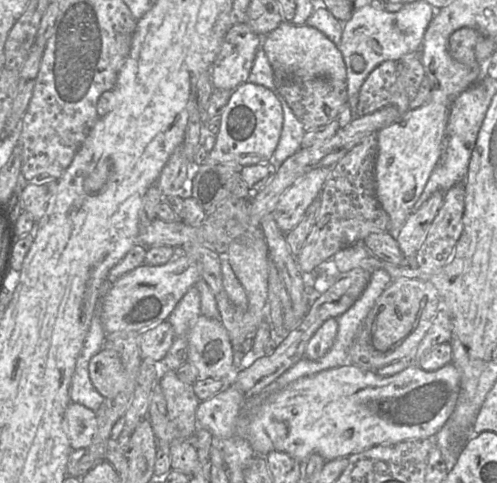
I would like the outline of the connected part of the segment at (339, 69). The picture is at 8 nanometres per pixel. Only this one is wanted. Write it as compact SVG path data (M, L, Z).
M283 21L270 32L262 42L262 49L278 79L302 80L328 78L345 81L346 66L338 46L329 40L317 28Z

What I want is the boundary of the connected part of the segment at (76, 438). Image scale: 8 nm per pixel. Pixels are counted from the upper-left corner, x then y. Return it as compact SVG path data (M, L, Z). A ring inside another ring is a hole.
M70 402L64 414L63 429L73 450L87 449L98 430L96 413L81 404Z

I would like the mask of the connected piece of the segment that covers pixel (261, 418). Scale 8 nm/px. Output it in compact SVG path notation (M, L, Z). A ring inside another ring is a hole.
M453 363L435 371L426 371L417 364L390 377L378 376L353 364L327 369L302 377L281 391L266 398L261 404L249 403L234 386L222 389L214 397L200 402L196 411L198 427L207 429L217 442L241 437L249 442L255 455L265 457L271 451L282 451L301 464L310 454L317 453L325 461L360 453L378 445L391 445L402 441L432 438L451 417L460 391L460 374Z

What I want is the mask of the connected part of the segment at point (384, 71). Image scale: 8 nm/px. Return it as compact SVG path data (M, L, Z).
M387 60L366 78L359 91L356 114L371 114L389 104L391 87L395 82L396 62Z

